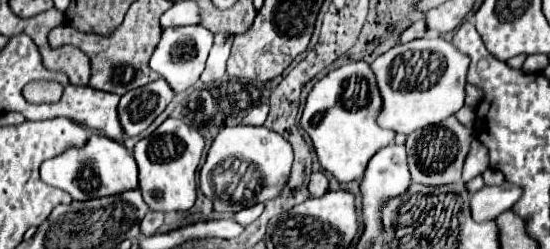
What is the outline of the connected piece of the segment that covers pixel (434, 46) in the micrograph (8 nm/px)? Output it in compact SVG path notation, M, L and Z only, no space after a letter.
M421 37L403 45L395 45L379 55L371 69L383 99L377 125L395 133L409 135L425 125L435 125L463 107L465 75L469 59L443 37Z

